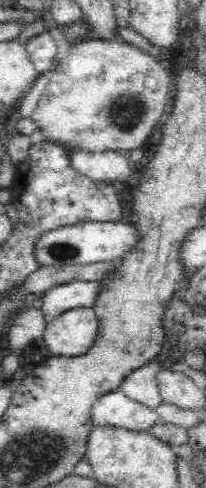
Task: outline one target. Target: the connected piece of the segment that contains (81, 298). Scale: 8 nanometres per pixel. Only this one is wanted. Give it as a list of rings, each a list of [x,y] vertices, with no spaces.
[[[72,280],[67,284],[55,284],[55,286],[51,286],[51,288],[48,288],[42,293],[42,306],[40,311],[50,321],[56,316],[59,316],[59,314],[71,310],[71,308],[77,308],[77,306],[86,306],[89,308],[89,306],[93,306],[97,292],[99,292],[98,281]]]

